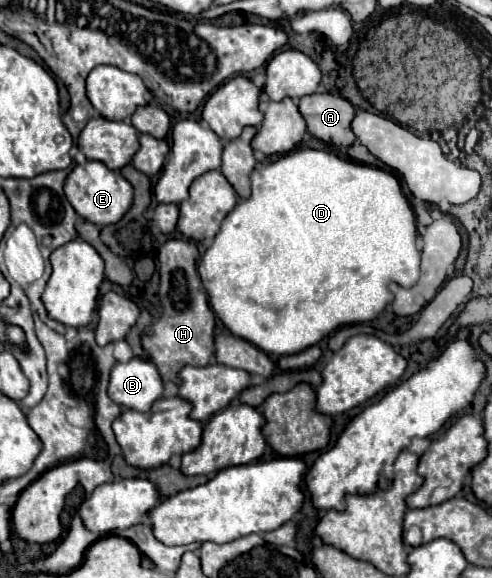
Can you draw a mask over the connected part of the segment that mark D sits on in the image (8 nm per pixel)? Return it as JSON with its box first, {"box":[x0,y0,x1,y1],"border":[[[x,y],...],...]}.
{"box":[199,149,419,355],"border":[[[297,149],[275,163],[269,163],[267,167],[255,169],[251,173],[251,187],[253,193],[249,199],[239,203],[221,223],[221,231],[215,235],[213,245],[205,251],[199,263],[199,275],[203,281],[203,287],[207,289],[209,295],[209,305],[215,309],[217,317],[229,327],[229,331],[265,353],[275,353],[275,355],[293,355],[299,353],[311,345],[317,345],[321,339],[337,331],[341,325],[351,325],[351,323],[365,323],[373,321],[387,303],[393,301],[393,293],[389,291],[389,283],[399,283],[401,287],[413,287],[419,279],[419,251],[417,251],[417,227],[415,227],[415,213],[401,193],[401,185],[397,177],[393,177],[387,171],[345,161],[339,159],[337,155],[331,155],[327,151],[319,149]]]}

